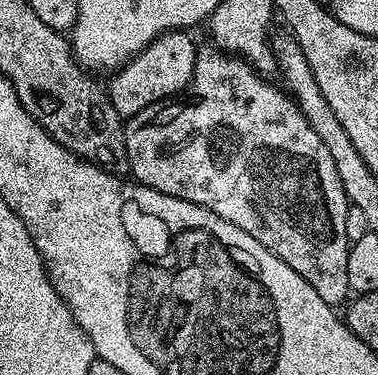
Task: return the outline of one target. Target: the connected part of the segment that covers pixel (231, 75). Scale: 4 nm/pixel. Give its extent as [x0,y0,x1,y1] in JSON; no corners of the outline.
[125,45,352,309]

